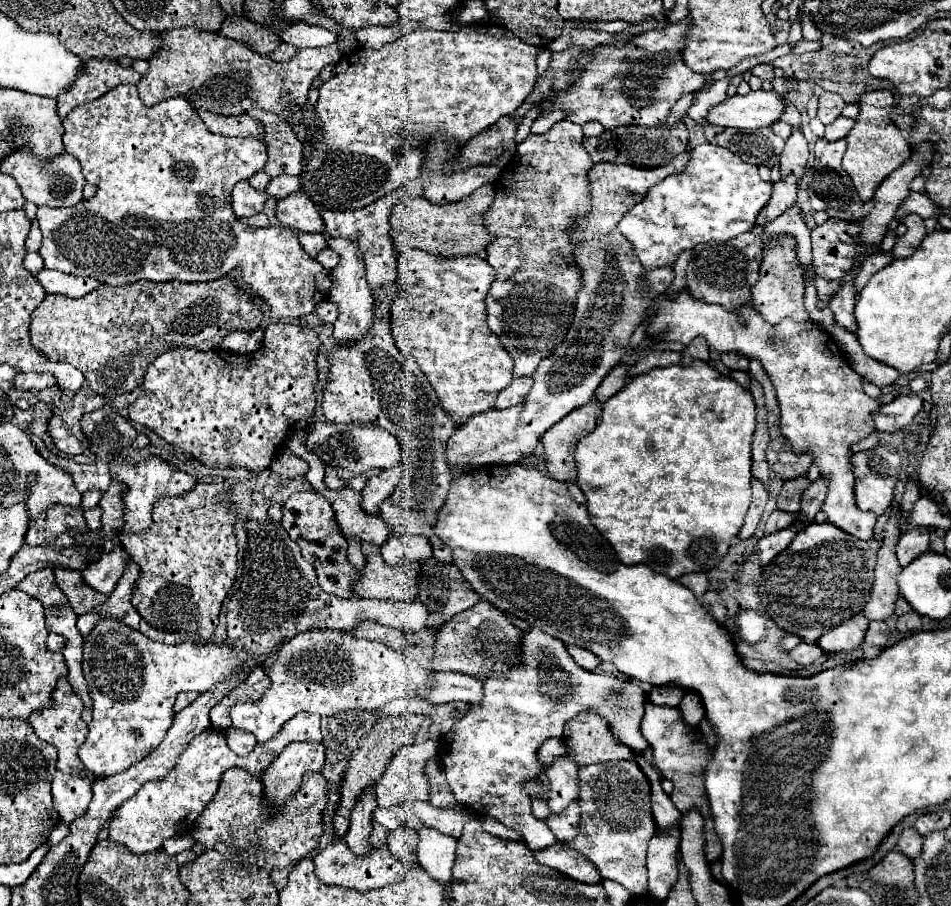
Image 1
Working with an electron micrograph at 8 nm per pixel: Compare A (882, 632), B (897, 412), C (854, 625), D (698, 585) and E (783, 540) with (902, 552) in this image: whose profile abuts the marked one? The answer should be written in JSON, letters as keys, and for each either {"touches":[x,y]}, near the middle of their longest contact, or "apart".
{"A":"apart","B":"apart","C":"apart","D":"apart","E":"apart"}

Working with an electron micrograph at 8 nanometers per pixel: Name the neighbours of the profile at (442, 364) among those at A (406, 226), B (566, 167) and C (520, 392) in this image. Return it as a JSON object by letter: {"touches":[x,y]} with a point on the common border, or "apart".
{"A":{"touches":[438,255]},"B":{"touches":[486,316]},"C":{"touches":[501,391]}}

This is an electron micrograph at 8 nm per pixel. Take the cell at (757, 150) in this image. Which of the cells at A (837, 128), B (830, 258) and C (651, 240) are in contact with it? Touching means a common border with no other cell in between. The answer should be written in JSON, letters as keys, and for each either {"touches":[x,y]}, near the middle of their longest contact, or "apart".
{"A":"apart","B":"apart","C":{"touches":[737,155]}}

